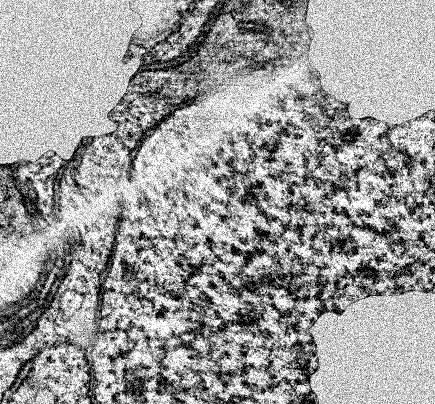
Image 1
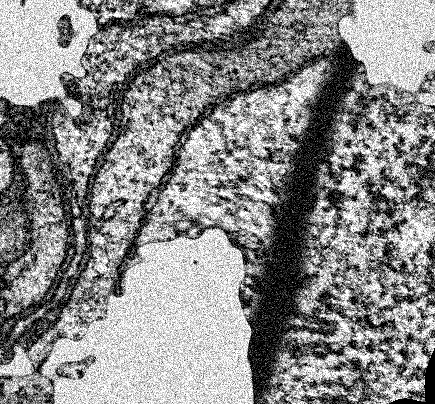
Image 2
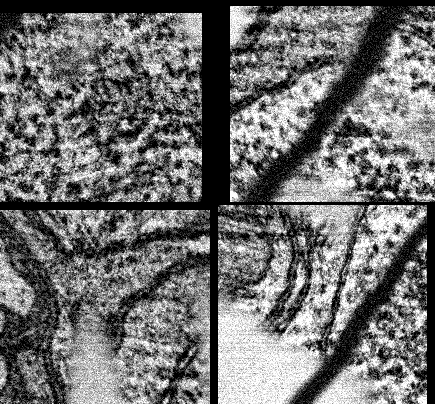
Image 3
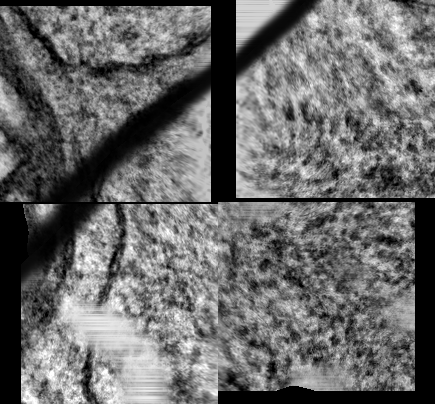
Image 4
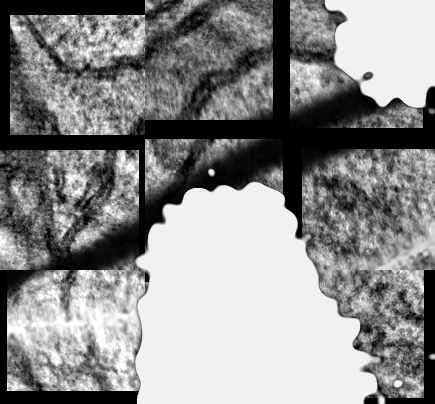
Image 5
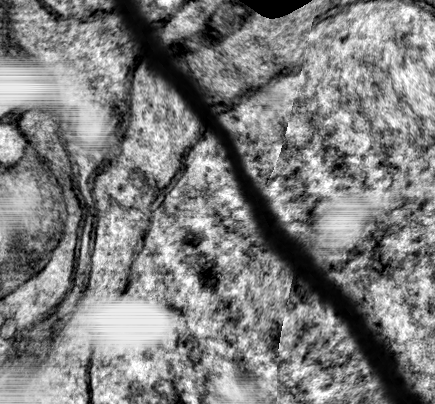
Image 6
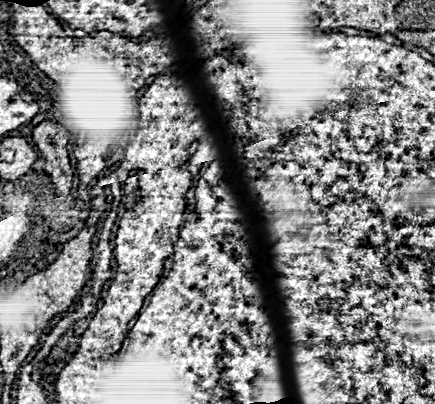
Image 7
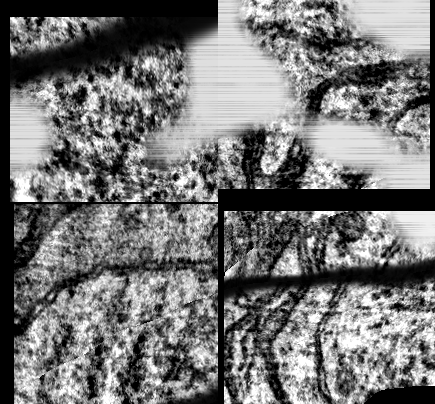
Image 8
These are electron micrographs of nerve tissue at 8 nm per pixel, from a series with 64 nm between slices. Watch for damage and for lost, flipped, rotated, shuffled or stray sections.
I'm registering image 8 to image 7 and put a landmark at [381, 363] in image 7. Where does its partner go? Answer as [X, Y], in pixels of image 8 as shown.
[194, 165]

